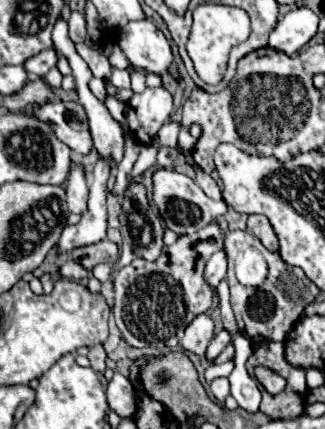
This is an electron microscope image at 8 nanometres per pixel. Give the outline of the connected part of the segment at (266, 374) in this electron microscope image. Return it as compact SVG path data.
M258 366L258 368L254 370L254 376L256 376L256 380L260 380L262 386L264 386L266 390L270 390L270 392L282 392L282 390L286 388L286 380L284 380L280 374L276 374L276 372L272 372L270 368L266 368L266 366Z

